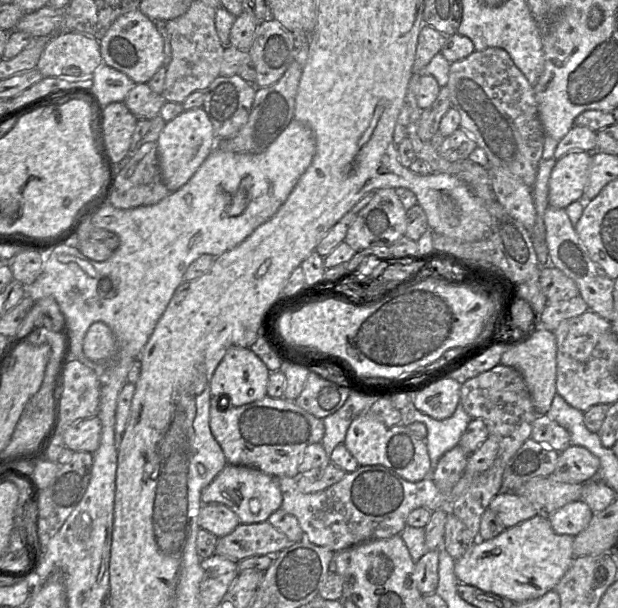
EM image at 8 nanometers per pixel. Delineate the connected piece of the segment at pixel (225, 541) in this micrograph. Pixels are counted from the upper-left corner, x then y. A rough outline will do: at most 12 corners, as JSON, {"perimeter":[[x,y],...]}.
{"perimeter":[[267,521],[239,524],[218,538],[232,561],[274,556],[292,543]]}

